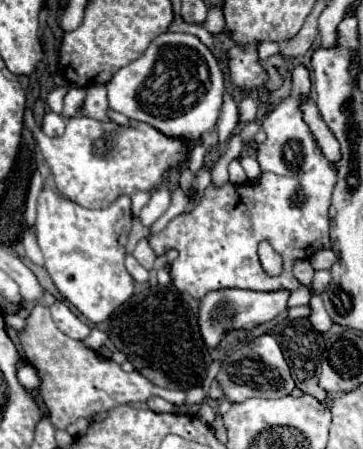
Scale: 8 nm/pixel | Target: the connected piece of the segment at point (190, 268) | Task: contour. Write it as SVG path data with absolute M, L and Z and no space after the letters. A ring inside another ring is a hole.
M295 90L295 98L289 96L281 104L277 104L261 122L261 128L267 134L267 140L257 144L257 162L261 166L259 180L247 180L245 184L225 182L221 186L209 184L191 212L183 212L173 218L165 230L149 236L149 246L157 256L167 254L169 250L177 250L179 256L175 266L171 266L171 280L179 292L187 292L193 298L203 298L211 290L219 288L245 288L245 290L261 290L261 292L275 292L275 290L289 290L295 292L299 282L293 276L293 262L299 258L311 258L315 252L331 248L329 240L329 206L331 194L337 182L335 168L323 156L321 148L317 146L309 126L303 122L299 112L301 90ZM267 240L275 252L283 258L283 272L281 276L267 276L257 258L257 244Z

